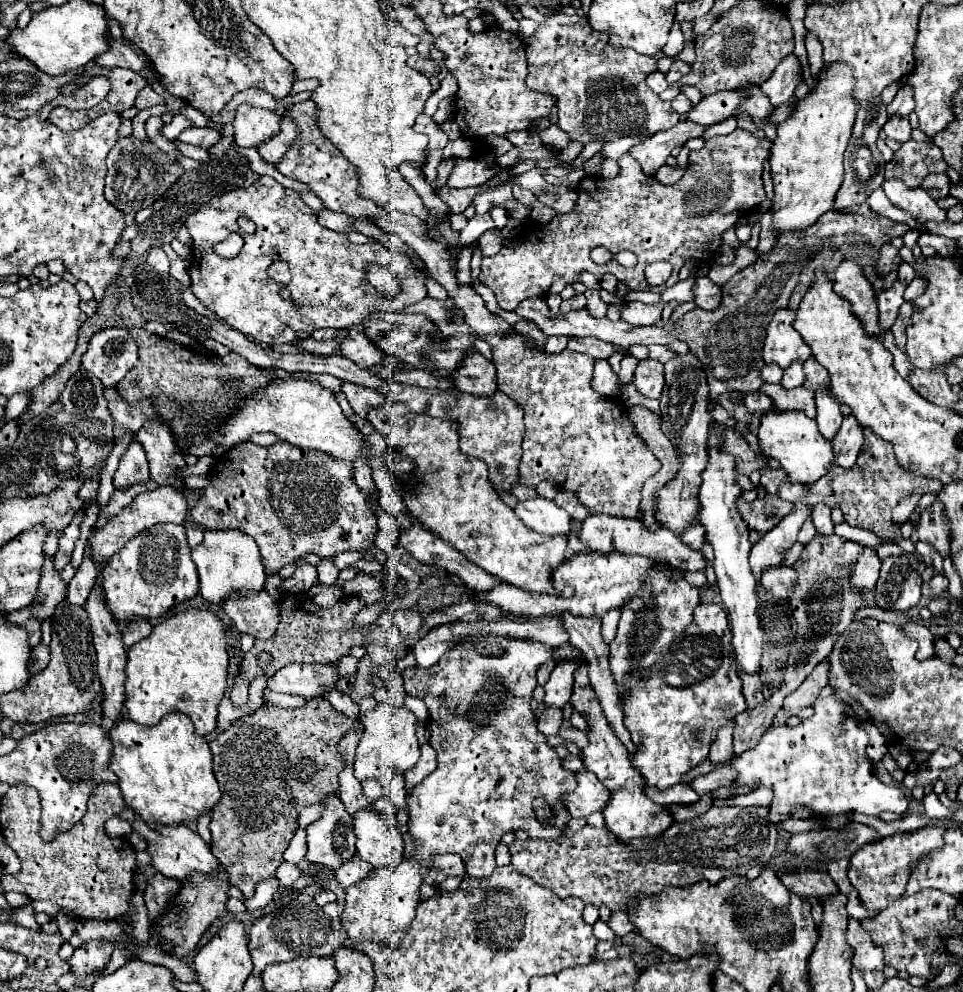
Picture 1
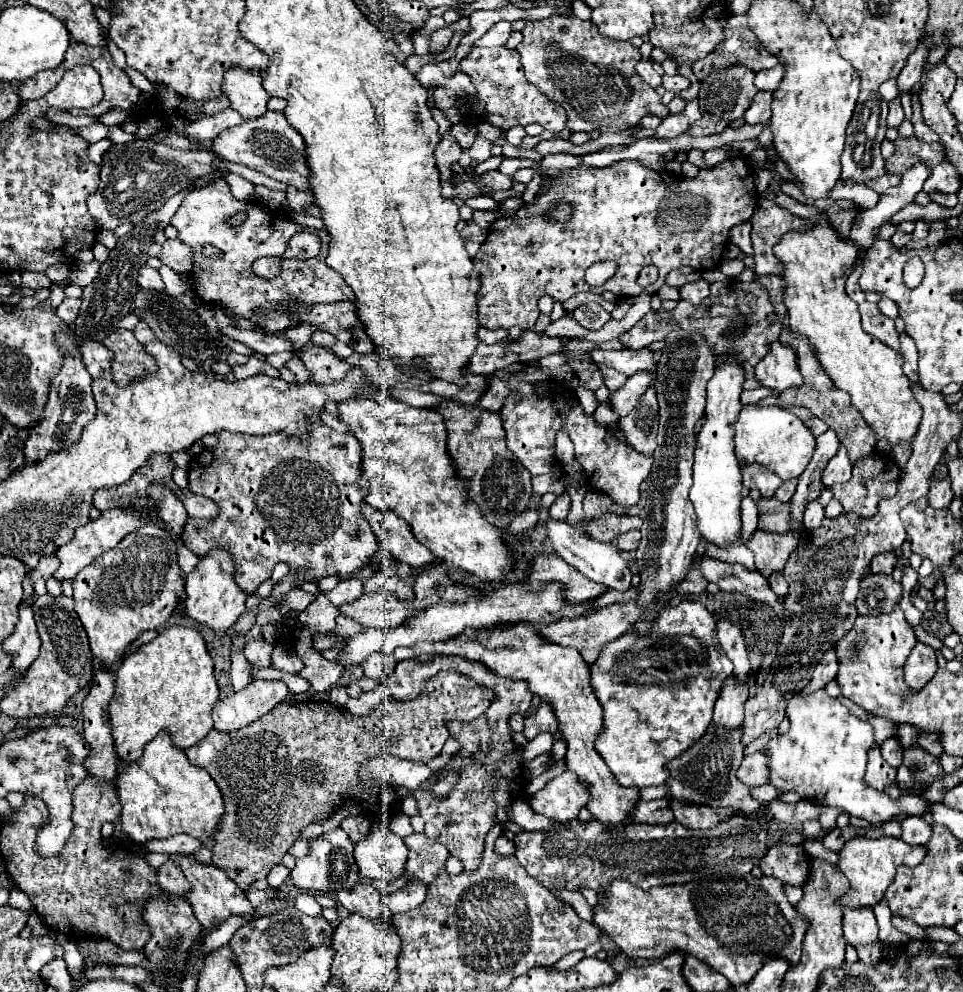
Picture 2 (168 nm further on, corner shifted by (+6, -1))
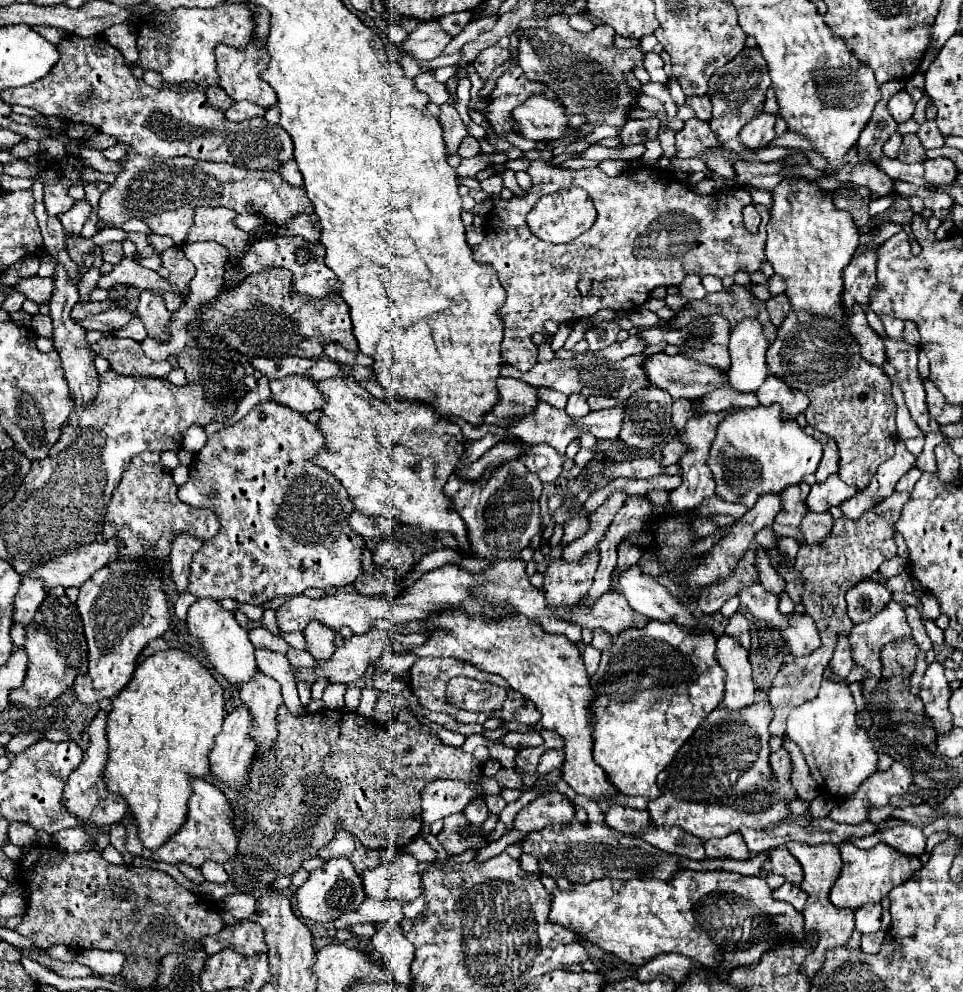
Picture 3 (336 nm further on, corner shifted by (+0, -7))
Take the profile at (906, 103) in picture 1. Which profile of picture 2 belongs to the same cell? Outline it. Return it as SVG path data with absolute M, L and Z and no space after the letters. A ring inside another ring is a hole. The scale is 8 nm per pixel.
M926 34L924 40L918 44L918 48L908 56L908 62L906 62L904 70L902 70L900 76L896 78L900 90L908 90L908 92L910 92L912 86L920 80L928 52L930 52L930 50L928 50L928 34Z

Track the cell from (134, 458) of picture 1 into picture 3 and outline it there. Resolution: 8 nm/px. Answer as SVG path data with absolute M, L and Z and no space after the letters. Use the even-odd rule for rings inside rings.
M144 452L134 458L134 464L124 472L120 484L116 486L112 500L108 504L108 514L104 518L104 538L118 536L120 548L118 558L142 556L144 560L154 560L162 564L170 554L170 540L174 532L194 532L200 540L208 540L220 532L218 516L208 508L188 506L178 500L176 484L170 480L170 470L162 464L158 452ZM166 528L166 530L150 530Z

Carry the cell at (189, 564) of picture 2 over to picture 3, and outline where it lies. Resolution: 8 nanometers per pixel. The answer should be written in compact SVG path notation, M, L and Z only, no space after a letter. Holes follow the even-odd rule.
M180 592L178 594L178 600L176 600L176 604L174 604L174 612L176 612L176 616L184 622L186 620L186 612L188 612L188 608L190 608L190 604L194 602L196 598L190 594L190 592Z

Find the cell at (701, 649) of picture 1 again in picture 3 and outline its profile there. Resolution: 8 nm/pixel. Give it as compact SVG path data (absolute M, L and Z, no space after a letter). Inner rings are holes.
M650 620L644 628L628 628L612 638L612 644L602 650L600 668L602 674L592 678L596 694L594 714L598 716L594 728L594 760L604 768L610 782L626 796L658 798L662 792L656 786L656 776L670 764L676 752L686 744L694 730L706 720L706 716L724 700L726 672L716 660L718 638L712 630L698 622L700 632L686 630L684 626L660 620Z

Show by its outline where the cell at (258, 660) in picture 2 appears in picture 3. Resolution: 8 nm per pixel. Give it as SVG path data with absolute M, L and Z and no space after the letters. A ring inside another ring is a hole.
M256 672L250 682L242 684L240 688L240 700L250 708L254 714L254 732L252 736L258 742L258 752L264 752L272 746L276 738L276 710L282 704L280 684L266 676L264 672Z

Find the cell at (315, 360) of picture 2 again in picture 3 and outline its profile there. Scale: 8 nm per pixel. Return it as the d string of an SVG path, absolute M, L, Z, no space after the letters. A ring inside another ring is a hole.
M284 376L270 382L272 398L278 404L290 406L296 412L308 414L312 410L320 410L326 404L326 396L318 390L318 382L308 376Z

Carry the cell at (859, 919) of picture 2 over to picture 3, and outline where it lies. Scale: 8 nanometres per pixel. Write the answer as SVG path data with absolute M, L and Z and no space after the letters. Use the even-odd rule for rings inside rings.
M868 904L856 910L856 930L866 936L874 934L880 930L880 916L882 916L882 906L880 904Z

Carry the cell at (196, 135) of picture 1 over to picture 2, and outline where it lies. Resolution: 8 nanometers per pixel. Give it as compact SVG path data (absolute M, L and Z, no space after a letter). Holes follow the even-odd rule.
M226 108L222 112L216 112L212 116L204 116L192 124L188 124L186 128L186 134L192 136L192 138L198 138L198 140L212 140L216 138L222 130L226 128L232 128L232 126L238 126L242 122L242 116L238 110L232 110L232 108Z

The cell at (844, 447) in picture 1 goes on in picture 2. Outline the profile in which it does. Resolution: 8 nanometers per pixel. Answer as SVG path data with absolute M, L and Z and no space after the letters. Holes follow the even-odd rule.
M840 446L836 458L832 458L828 462L828 466L824 468L820 480L828 488L838 482L848 482L850 476L852 476L852 462L848 460L848 450L844 450L844 446Z

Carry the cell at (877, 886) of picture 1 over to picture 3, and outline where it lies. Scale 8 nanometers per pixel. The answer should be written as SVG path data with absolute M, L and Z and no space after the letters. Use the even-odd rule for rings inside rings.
M842 842L840 854L842 854L842 874L840 874L840 878L836 880L836 884L832 886L832 892L830 892L830 902L836 908L858 910L864 904L882 902L882 898L886 898L888 892L896 884L908 880L912 872L922 868L922 862L920 862L918 856L902 854L888 844L882 844L882 842L876 844L874 848L868 848L868 850L856 848L852 842Z

